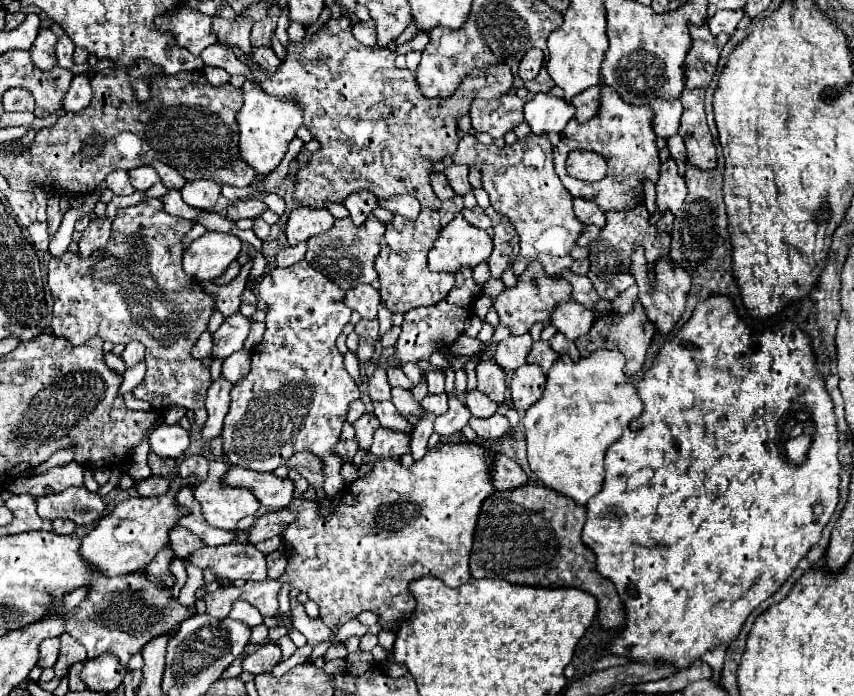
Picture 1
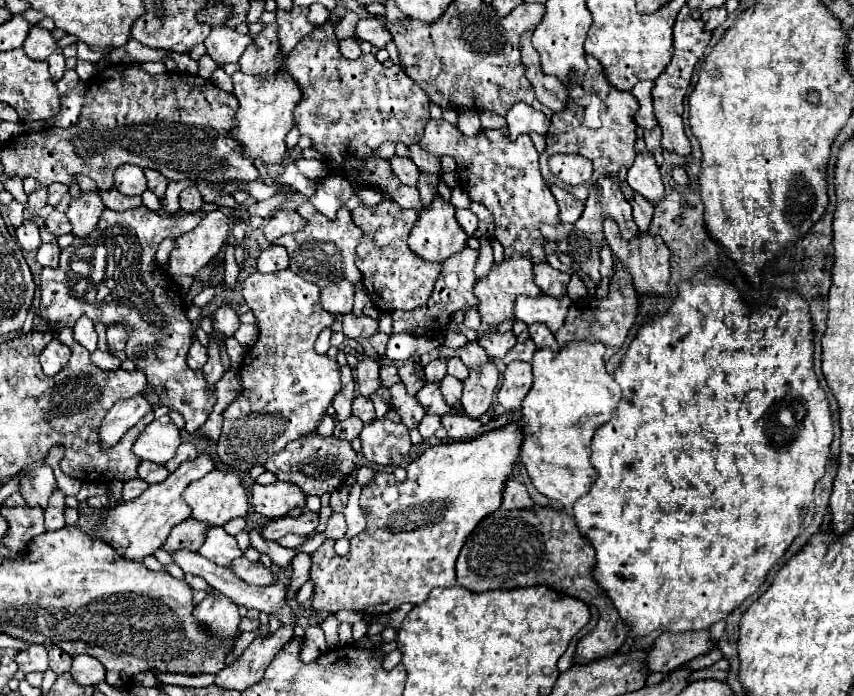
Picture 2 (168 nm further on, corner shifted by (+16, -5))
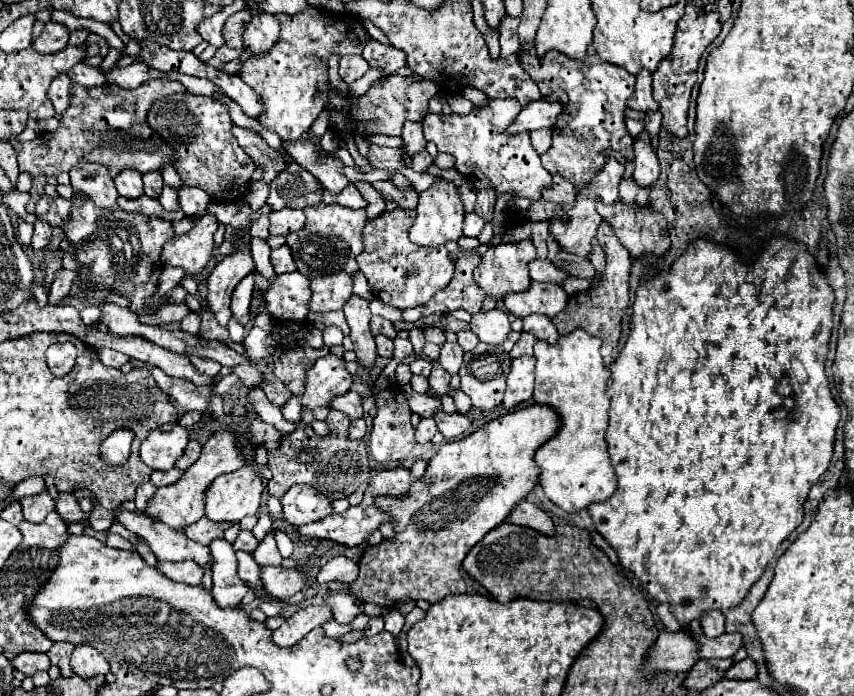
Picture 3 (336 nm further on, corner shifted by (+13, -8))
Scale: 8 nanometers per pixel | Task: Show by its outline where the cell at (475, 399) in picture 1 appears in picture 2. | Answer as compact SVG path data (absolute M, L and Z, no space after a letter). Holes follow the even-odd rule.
M488 360L480 370L470 370L468 378L464 380L464 394L462 394L462 412L470 418L478 418L488 412L494 392L498 388L500 370L496 362Z

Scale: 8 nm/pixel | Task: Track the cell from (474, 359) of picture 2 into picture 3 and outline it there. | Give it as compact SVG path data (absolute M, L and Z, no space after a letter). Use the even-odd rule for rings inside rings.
M459 331L459 333L457 333L457 337L459 337L459 339L457 339L457 343L463 347L463 351L465 351L465 353L473 351L473 349L477 347L477 343L479 343L479 339L477 339L471 331Z

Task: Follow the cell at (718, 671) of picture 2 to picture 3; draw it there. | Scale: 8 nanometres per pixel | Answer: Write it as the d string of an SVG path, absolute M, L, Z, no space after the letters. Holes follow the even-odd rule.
M743 659L735 665L731 665L727 671L725 671L725 677L727 679L753 679L757 673L755 669L755 663L751 659Z

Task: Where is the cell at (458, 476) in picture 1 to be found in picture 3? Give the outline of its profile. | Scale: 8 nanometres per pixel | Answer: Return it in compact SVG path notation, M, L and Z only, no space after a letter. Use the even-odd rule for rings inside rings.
M531 405L531 407L519 409L519 411L515 411L515 413L507 413L507 415L503 415L503 417L497 417L495 421L487 423L483 429L479 429L479 431L475 431L475 433L459 439L459 441L443 443L443 445L439 447L439 451L429 459L423 479L421 479L421 481L415 481L415 483L411 485L411 489L409 489L403 497L387 497L387 495L385 495L385 497L377 497L377 499L375 499L375 505L379 507L379 511L383 511L383 513L389 515L389 519L391 519L391 523L393 523L393 529L395 529L395 537L383 539L377 547L369 547L369 549L363 553L363 557L361 557L361 561L359 561L359 577L357 577L353 583L329 581L329 583L327 583L327 589L329 589L329 591L345 591L345 593L349 593L349 595L351 595L355 601L359 601L359 603L375 603L375 605L381 605L383 609L393 609L393 607L395 607L401 599L405 599L405 597L407 597L407 599L413 599L413 601L425 599L425 601L429 601L429 603L437 603L437 601L441 601L441 599L443 599L445 595L449 595L449 593L465 593L465 581L463 581L463 577L461 577L461 563L463 563L465 555L469 553L469 549L471 549L477 541L481 541L481 539L485 537L485 533L489 533L491 529L495 529L497 525L501 525L501 523L505 521L505 517L511 513L511 509L533 489L533 485L535 485L537 479L539 479L539 469L537 469L537 465L533 463L535 449L539 449L539 445L541 445L543 441L547 441L549 437L553 437L555 429L559 429L559 417L555 417L555 413L551 413L551 409L547 409L547 407Z

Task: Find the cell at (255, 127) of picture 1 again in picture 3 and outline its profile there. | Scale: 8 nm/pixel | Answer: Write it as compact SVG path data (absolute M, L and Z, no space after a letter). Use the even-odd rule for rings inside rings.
M307 7L301 13L275 15L281 23L281 37L273 45L273 49L259 59L247 59L241 69L241 79L261 97L263 113L257 121L277 133L281 141L297 141L301 139L313 121L319 117L325 107L325 91L327 91L327 59L331 53L349 55L361 53L369 33L361 25L361 21L347 11L345 13L329 13L321 7ZM321 89L321 95L315 97L315 91Z

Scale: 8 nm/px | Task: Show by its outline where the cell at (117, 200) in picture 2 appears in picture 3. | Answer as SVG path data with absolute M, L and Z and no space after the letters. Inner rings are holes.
M141 195L139 199L117 197L117 205L119 205L119 209L123 209L127 213L143 213L149 217L159 217L159 219L169 219L169 221L177 221L177 219L185 217L183 211L165 211L157 199L151 199L147 195Z

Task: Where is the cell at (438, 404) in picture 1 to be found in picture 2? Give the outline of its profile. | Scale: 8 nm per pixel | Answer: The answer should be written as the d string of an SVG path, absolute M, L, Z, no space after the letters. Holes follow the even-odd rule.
M426 382L424 388L416 394L416 398L420 400L420 404L432 412L432 414L459 414L461 410L456 407L446 404L446 400L442 398L442 392L440 392L440 384L438 382Z

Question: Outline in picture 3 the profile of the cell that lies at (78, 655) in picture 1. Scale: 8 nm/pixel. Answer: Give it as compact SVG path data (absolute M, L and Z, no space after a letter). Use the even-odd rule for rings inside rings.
M55 643L55 645L47 651L47 655L49 655L49 659L51 659L51 665L57 665L57 667L61 669L61 675L63 675L63 677L71 677L71 675L73 675L71 665L69 665L69 657L71 657L73 649L75 649L75 647L73 647L71 643Z

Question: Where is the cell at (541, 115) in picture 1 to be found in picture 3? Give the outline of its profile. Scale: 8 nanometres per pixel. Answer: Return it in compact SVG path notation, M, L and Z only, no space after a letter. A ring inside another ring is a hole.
M547 99L531 101L521 113L515 117L515 121L507 127L509 135L517 135L523 131L537 131L537 129L551 129L557 121L557 115L561 113L561 103L549 103Z

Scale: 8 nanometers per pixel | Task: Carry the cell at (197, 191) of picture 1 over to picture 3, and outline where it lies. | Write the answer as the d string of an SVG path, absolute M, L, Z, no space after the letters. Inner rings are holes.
M183 185L179 189L179 205L185 215L201 215L207 209L209 201L211 201L211 197L207 193L203 193L203 189L199 189L199 187Z

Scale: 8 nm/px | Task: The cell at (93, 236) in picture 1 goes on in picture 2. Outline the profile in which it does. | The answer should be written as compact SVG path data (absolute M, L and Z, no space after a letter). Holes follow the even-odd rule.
M80 192L76 198L72 198L66 210L70 224L74 226L72 234L88 236L98 226L104 208L106 206L100 198L100 192Z

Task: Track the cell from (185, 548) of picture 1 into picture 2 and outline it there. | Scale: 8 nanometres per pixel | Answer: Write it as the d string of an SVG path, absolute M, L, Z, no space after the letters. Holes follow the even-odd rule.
M188 518L182 524L172 528L172 532L170 532L170 536L162 548L166 552L180 550L180 548L188 548L188 550L196 552L204 544L204 534L210 528L212 526L204 526L204 522L196 522L194 518Z

